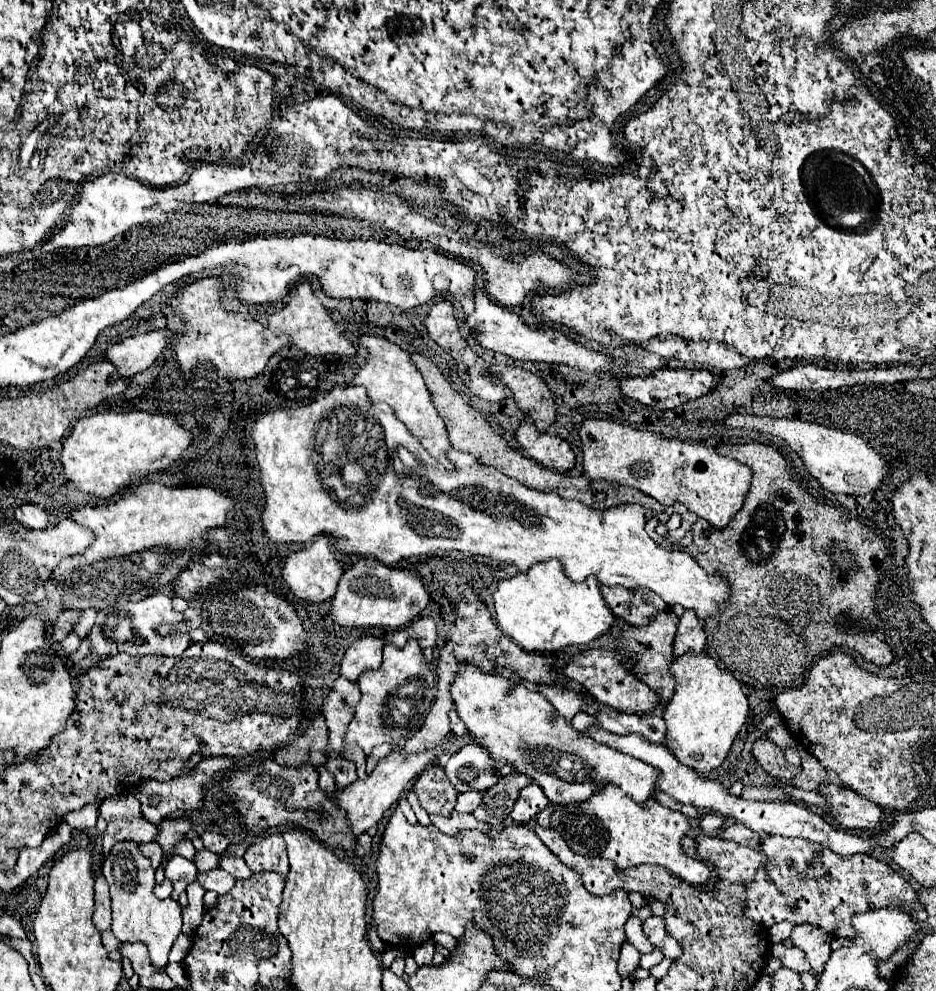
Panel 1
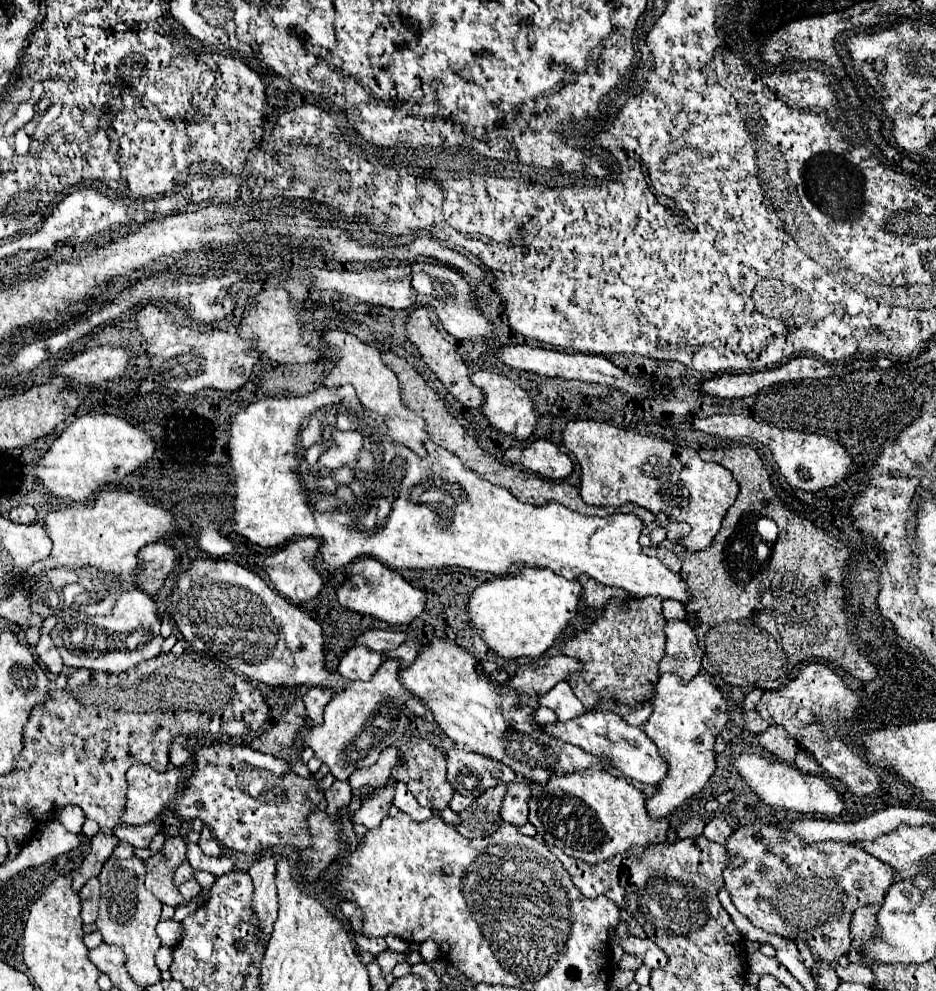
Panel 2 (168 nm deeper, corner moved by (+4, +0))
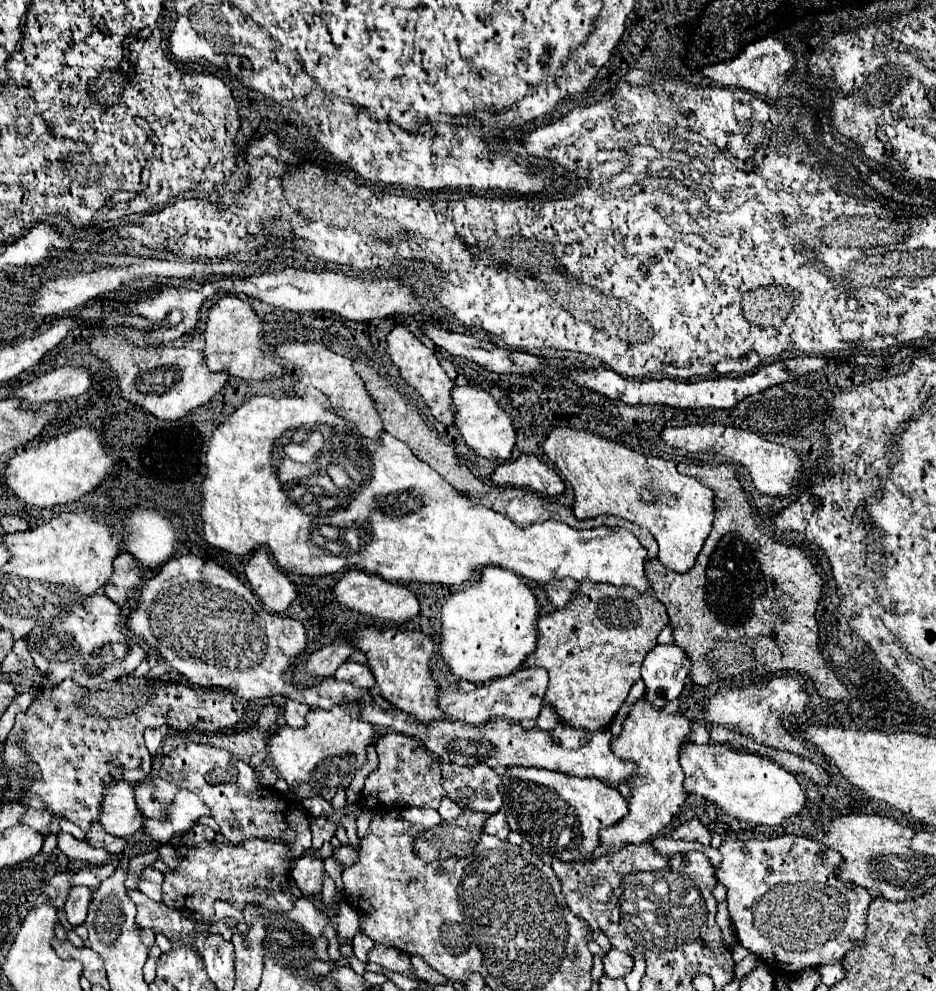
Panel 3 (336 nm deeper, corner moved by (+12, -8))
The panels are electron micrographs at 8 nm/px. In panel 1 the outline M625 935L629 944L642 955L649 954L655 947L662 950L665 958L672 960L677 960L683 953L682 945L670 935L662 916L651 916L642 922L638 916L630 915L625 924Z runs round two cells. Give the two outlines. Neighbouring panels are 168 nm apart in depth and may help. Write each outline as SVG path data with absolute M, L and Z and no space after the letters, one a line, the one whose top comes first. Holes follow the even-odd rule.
M634 914L630 915L625 924L627 941L642 955L649 954L655 948L652 941L649 940L647 933L644 933L643 924L644 922Z
M651 916L644 921L644 933L647 933L648 938L652 941L654 947L658 947L664 953L665 958L677 960L680 954L683 953L682 945L678 943L668 929L666 921L662 916Z

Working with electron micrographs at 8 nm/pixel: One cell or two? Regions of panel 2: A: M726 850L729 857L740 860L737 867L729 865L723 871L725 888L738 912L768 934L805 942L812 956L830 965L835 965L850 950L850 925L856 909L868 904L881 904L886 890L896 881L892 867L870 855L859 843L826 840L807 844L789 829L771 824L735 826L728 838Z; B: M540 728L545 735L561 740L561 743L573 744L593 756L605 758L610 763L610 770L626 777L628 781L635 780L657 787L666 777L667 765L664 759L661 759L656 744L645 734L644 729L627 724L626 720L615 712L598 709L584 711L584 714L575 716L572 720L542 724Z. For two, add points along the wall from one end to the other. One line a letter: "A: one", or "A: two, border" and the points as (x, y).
A: one
B: one

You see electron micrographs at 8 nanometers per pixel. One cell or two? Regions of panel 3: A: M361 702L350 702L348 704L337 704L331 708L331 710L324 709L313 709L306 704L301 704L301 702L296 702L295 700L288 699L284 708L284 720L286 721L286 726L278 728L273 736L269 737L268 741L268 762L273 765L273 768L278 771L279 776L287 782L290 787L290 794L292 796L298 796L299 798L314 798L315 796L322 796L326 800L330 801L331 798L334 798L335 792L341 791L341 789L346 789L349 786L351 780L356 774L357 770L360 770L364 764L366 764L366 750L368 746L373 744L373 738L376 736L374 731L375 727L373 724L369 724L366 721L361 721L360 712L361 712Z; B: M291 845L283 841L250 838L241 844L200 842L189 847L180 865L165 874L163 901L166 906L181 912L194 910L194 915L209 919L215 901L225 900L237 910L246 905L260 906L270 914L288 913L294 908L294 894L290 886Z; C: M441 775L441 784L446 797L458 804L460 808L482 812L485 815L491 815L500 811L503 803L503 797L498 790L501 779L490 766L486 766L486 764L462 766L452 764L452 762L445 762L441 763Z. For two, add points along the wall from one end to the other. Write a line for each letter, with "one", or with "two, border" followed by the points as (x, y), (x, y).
A: two, border (312, 708), (306, 714), (306, 722), (303, 726), (294, 727), (286, 725)
B: one
C: one

